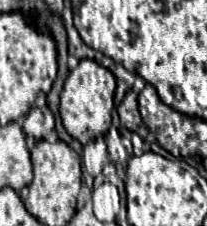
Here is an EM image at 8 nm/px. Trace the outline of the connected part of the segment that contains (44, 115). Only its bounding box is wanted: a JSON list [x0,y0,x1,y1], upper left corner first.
[23,107,55,139]

